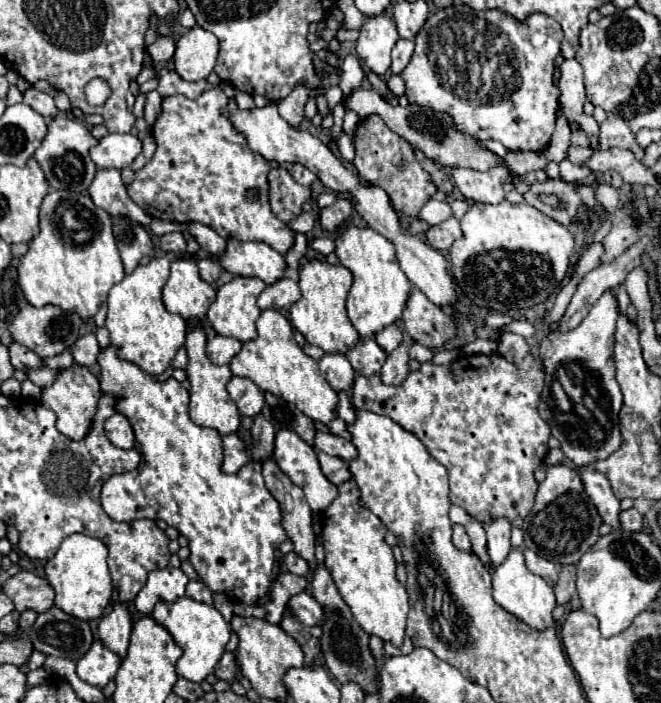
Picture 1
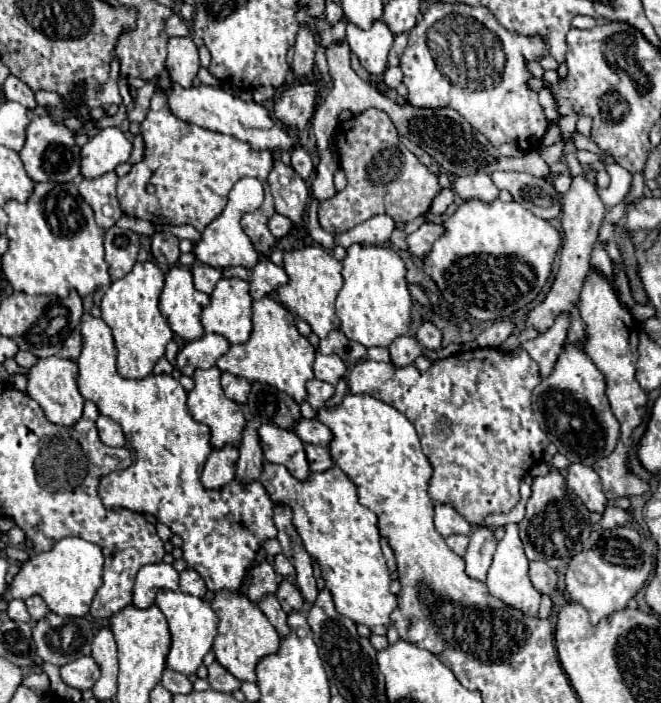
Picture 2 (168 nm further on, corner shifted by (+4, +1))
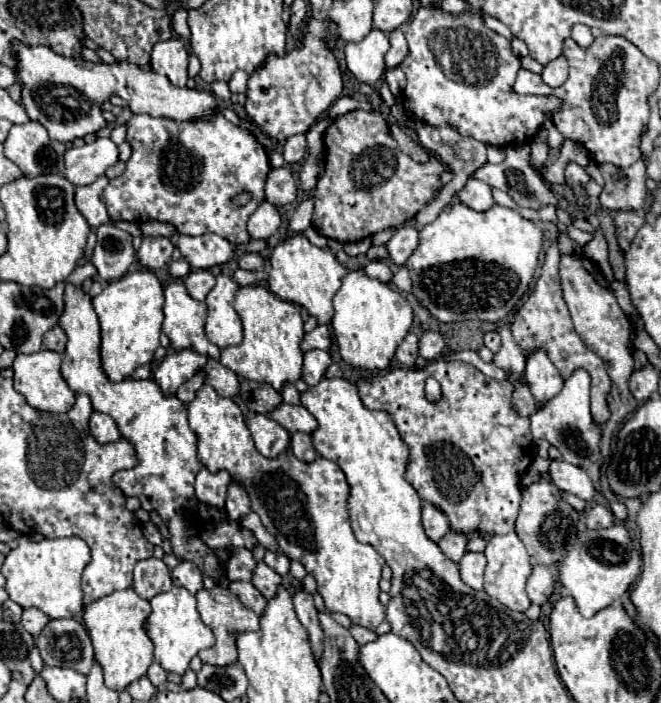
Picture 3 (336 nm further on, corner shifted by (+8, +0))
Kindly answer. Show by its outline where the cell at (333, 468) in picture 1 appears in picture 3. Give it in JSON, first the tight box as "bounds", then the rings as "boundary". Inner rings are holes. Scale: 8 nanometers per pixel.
{"bounds":[289,433,317,463],"boundary":[[[293,433],[291,435],[291,443],[289,443],[289,449],[291,453],[305,461],[305,463],[311,463],[317,459],[317,453],[313,449],[313,443],[311,443],[311,435],[309,433]]]}

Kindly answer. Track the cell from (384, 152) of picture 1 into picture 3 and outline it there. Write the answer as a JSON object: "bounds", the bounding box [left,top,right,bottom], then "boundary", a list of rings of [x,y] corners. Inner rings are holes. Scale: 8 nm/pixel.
{"bounds":[313,109,445,243],"boundary":[[[355,109],[341,117],[335,117],[325,131],[325,175],[315,187],[313,227],[317,229],[317,233],[339,243],[357,243],[383,229],[399,227],[407,219],[413,219],[417,211],[421,211],[431,199],[435,199],[435,195],[439,195],[439,175],[443,171],[445,165],[435,155],[429,155],[427,163],[417,163],[409,155],[405,155],[397,147],[397,141],[391,137],[389,125],[379,111],[367,113],[363,109]]]}

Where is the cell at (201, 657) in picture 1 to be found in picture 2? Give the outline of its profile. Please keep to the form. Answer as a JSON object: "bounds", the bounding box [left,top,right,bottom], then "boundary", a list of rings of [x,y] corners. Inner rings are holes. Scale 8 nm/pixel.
{"bounds":[155,590,219,676],"boundary":[[[159,590],[155,604],[165,614],[169,632],[171,632],[171,650],[167,656],[167,668],[181,672],[185,676],[195,674],[197,668],[203,664],[203,656],[213,648],[213,642],[217,638],[217,626],[219,626],[217,614],[213,612],[213,608],[207,600],[185,594],[185,592]]]}

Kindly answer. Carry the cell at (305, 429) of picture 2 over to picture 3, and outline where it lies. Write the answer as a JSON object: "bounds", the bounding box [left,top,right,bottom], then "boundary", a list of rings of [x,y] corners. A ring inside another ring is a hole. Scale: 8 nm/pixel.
{"bounds":[269,403,317,433],"boundary":[[[281,403],[279,407],[275,407],[275,411],[269,413],[271,419],[275,419],[281,427],[285,427],[289,433],[313,433],[317,429],[317,421],[315,417],[301,405],[289,405],[289,403]]]}

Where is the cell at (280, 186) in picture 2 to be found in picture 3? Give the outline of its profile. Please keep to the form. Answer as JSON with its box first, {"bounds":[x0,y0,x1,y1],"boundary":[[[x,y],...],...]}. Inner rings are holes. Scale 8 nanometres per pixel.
{"bounds":[265,167,297,205],"boundary":[[[287,167],[269,171],[265,183],[265,199],[273,205],[287,205],[297,199],[297,183]]]}

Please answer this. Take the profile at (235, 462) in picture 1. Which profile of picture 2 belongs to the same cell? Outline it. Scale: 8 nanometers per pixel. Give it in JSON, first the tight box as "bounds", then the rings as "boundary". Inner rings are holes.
{"bounds":[201,444,239,490],"boundary":[[[225,444],[221,450],[213,448],[201,474],[203,486],[213,490],[213,488],[223,488],[227,482],[231,482],[235,478],[237,458],[239,458],[239,452],[237,452],[237,446],[233,444]]]}

